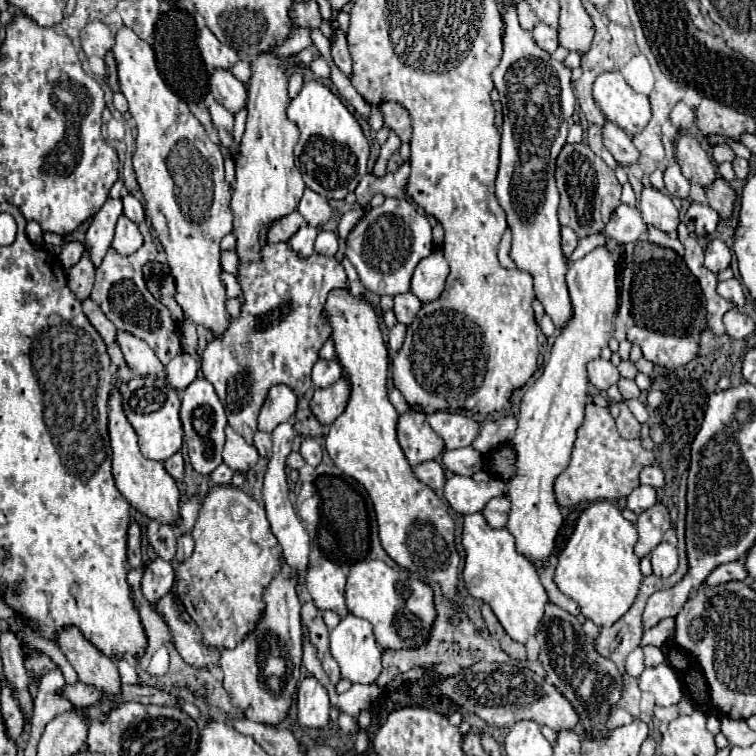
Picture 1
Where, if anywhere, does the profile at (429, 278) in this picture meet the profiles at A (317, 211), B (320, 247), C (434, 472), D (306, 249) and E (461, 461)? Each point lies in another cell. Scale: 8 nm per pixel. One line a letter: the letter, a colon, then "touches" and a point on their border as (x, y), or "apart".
A: apart
B: apart
C: apart
D: apart
E: apart

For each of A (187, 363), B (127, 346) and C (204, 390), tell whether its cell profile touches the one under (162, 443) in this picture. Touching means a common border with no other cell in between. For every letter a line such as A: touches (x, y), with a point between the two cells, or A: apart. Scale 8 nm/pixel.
A: touches (172, 387)
B: touches (150, 377)
C: touches (179, 417)

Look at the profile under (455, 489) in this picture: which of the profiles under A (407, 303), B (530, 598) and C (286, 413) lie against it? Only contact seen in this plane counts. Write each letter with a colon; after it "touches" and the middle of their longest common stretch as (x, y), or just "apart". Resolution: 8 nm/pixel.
A: apart
B: touches (472, 513)
C: apart

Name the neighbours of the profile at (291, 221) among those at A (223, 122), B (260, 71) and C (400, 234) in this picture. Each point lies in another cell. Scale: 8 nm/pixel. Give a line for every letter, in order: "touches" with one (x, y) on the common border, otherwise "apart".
A: apart
B: touches (276, 220)
C: apart

